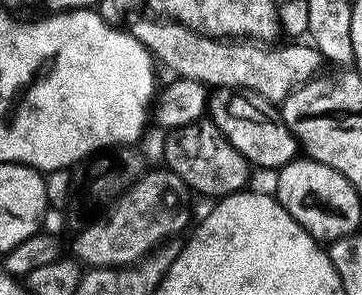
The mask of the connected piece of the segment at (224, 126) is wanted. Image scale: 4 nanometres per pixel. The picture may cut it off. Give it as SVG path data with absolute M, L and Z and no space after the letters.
M234 89L217 90L209 100L208 115L218 126L220 133L224 133L226 140L255 168L277 169L299 158L299 139L288 129L282 119L281 110L261 99L259 95L239 93Z

